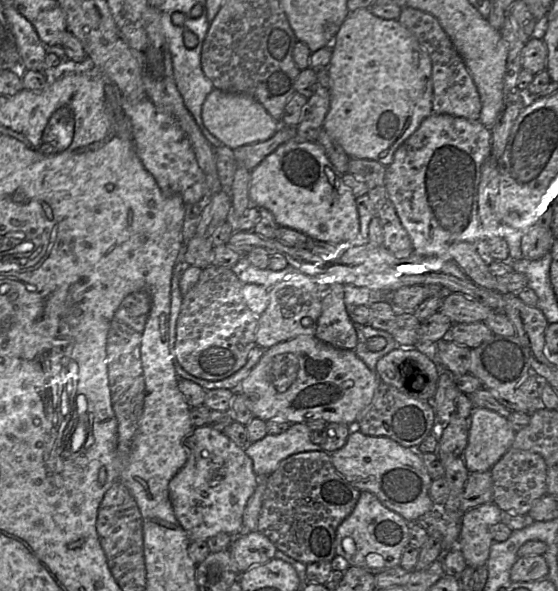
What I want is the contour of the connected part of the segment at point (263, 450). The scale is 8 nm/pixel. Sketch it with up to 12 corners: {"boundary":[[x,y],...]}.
{"boundary":[[305,423],[267,434],[244,451],[256,476],[293,454],[323,451]]}

